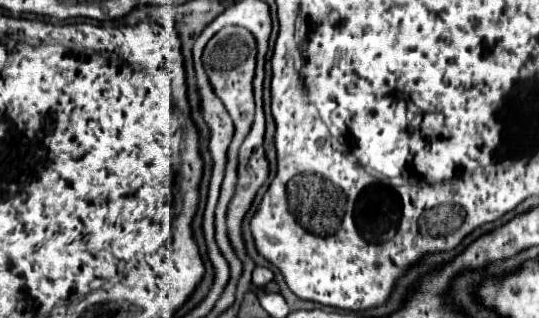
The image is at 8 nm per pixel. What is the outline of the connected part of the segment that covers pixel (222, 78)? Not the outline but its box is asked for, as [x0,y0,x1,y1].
[202,27,256,205]

